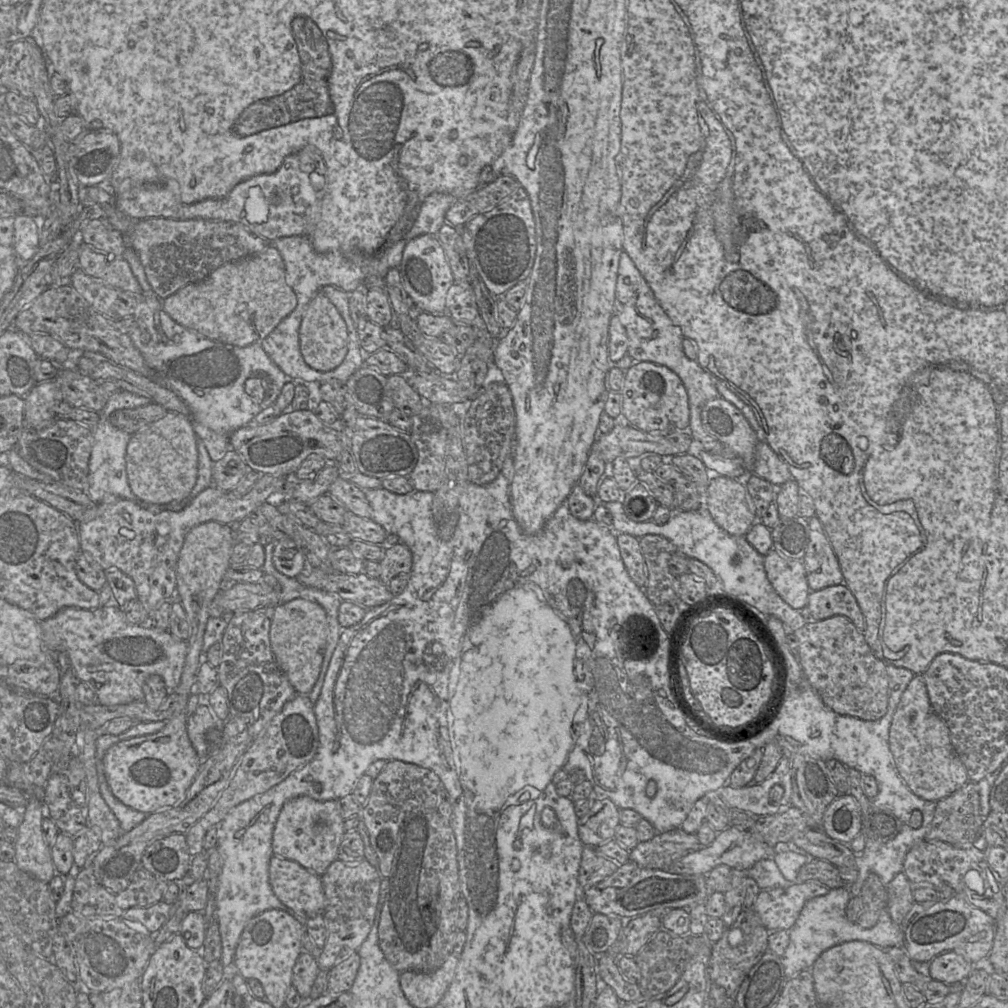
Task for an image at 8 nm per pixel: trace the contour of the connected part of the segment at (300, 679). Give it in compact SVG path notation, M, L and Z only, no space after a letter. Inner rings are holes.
M297 598L275 606L270 628L271 650L296 693L309 695L311 692L319 677L326 641L327 616L321 605Z

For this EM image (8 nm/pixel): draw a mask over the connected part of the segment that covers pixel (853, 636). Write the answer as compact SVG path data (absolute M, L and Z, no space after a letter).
M843 615L807 623L794 631L798 640L798 661L803 674L810 685L817 691L826 706L840 715L855 717L865 721L882 718L888 706L889 681L886 665L872 650L864 633L859 631L852 621Z

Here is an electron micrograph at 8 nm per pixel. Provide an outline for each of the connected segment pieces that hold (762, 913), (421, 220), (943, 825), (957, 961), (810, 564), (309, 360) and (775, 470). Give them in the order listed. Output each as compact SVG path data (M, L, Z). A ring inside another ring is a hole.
M813 880L793 883L788 887L760 890L752 905L752 910L769 932L789 931L804 904L811 898L825 895L829 891L826 885Z
M432 193L421 204L419 214L405 235L407 241L423 235L436 235L442 225L446 223L445 214L456 202L457 198L447 193Z
M969 781L937 801L934 819L925 839L941 840L954 847L972 847L982 835L985 817L980 813L977 783Z
M949 951L930 962L930 978L948 985L960 985L969 977L974 967L962 955Z
M818 517L809 519L810 536L803 558L806 579L811 591L844 583L839 561Z
M319 290L309 302L299 330L300 350L305 362L313 369L328 372L344 360L349 336L346 323L334 304Z
M760 440L755 448L753 467L748 471L780 487L792 479L787 466L766 441Z

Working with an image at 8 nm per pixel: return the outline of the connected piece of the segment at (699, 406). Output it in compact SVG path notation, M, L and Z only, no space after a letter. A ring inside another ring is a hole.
M625 251L621 254L619 261L616 283L615 314L617 314L620 322L626 329L629 343L628 353L626 353L626 355L624 355L619 361L612 363L612 365L626 371L635 362L654 362L656 364L664 365L675 372L682 380L688 394L690 405L690 432L694 439L695 448L695 441L701 441L703 438L703 427L700 427L700 424L703 424L702 410L708 401L720 396L716 388L716 378L708 373L697 361L690 360L685 355L682 346L684 336L682 335L680 328L675 325L663 309L653 290Z

